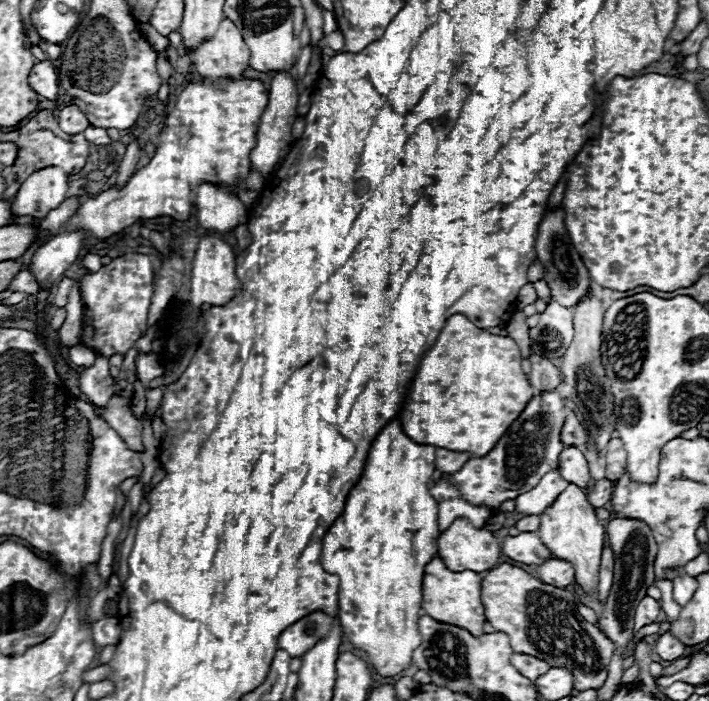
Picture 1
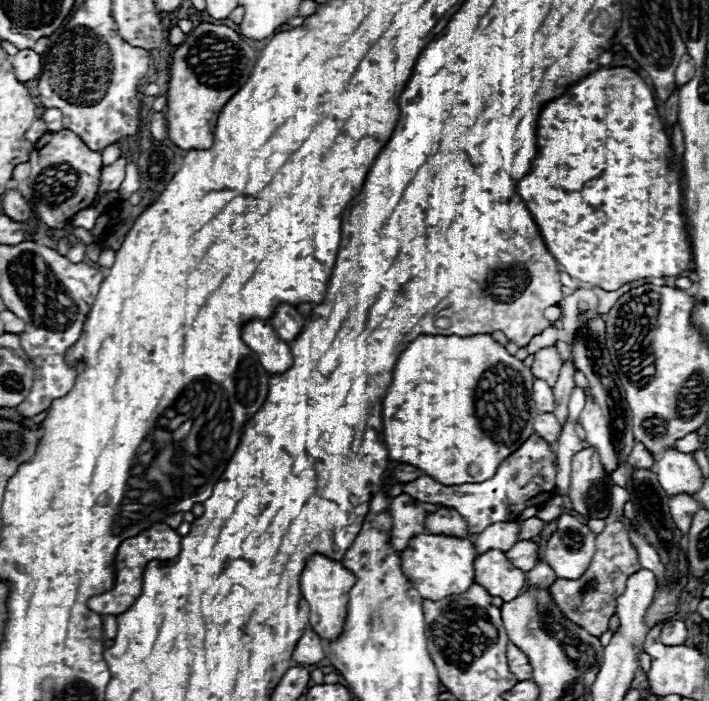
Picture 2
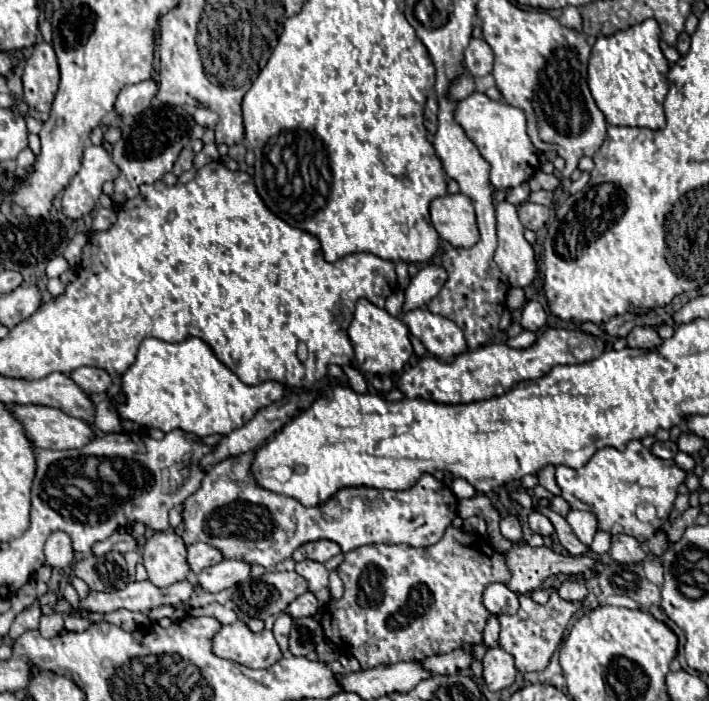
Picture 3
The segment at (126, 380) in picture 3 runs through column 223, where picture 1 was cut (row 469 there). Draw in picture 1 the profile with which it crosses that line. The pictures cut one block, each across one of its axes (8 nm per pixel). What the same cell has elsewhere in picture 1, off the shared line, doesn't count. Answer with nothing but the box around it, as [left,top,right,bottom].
[320,418,440,676]

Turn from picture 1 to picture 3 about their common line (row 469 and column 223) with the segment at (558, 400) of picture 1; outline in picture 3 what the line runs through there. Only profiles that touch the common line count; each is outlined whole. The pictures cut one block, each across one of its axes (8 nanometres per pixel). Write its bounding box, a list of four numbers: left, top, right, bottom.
[176,454,458,568]

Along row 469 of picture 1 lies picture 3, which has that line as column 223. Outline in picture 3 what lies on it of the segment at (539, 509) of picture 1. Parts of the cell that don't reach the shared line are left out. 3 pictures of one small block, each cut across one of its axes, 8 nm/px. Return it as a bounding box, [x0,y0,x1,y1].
[186,542,224,574]

